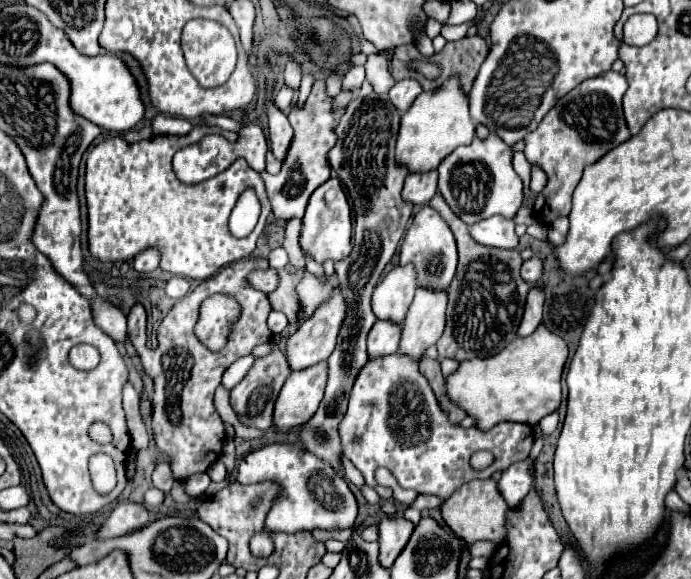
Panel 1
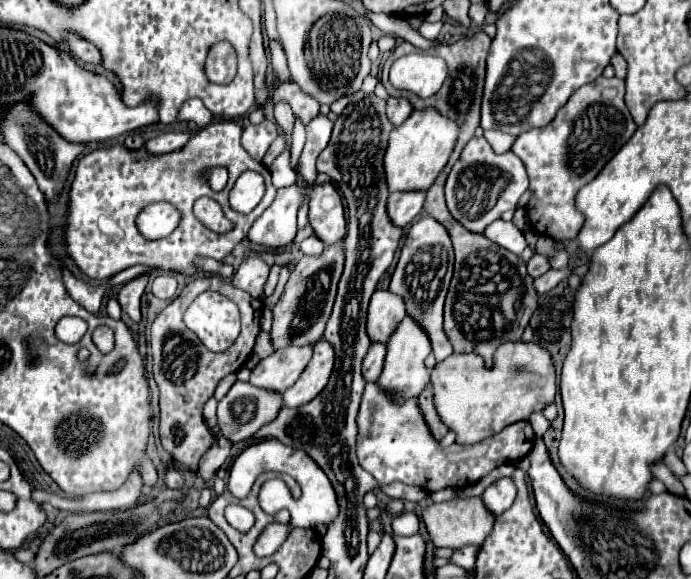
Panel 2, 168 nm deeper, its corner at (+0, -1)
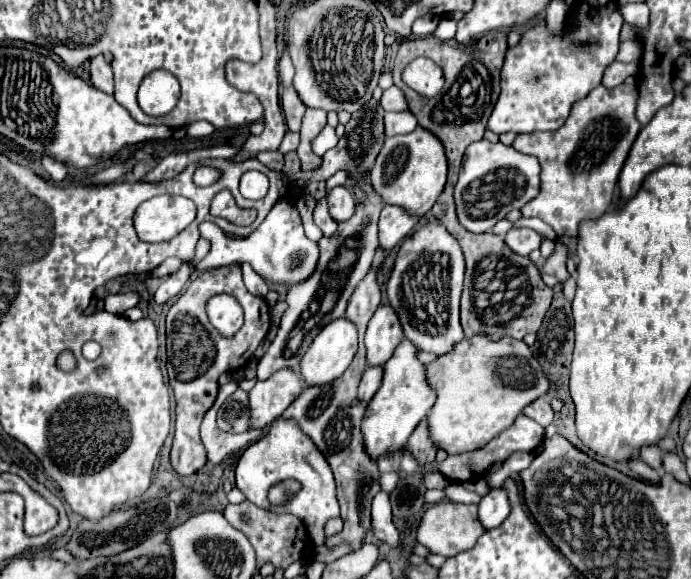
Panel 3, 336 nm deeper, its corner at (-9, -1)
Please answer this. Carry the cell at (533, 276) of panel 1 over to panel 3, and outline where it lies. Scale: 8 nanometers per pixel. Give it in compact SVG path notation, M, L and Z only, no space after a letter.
M556 243L556 251L552 253L552 257L546 259L542 271L546 271L548 275L554 275L560 283L566 283L570 279L570 273L566 269L566 255L568 255L566 247L560 245L560 243Z

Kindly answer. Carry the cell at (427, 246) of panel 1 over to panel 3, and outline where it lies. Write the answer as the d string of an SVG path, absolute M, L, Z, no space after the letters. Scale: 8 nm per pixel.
M440 223L424 225L400 245L386 293L400 319L404 337L416 345L416 349L440 355L452 349L456 341L464 339L458 317L464 271L466 265L460 245Z

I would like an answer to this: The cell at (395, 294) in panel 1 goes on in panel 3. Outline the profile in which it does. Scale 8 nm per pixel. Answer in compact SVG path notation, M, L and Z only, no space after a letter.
M380 305L374 317L370 319L364 337L368 367L384 365L392 357L394 349L402 339L404 333L400 329L400 321L396 319L396 313L392 313L390 305Z

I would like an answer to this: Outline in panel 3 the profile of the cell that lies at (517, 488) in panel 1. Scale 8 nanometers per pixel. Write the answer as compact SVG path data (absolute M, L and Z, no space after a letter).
M492 489L478 503L478 519L480 525L484 525L484 529L494 529L508 517L508 513L510 513L510 505L504 489Z

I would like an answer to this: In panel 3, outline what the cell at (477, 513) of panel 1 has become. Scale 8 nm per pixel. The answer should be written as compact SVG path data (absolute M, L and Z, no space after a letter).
M440 501L430 509L426 509L426 513L422 515L416 527L418 543L424 545L430 553L438 553L444 557L454 557L456 553L468 551L482 533L484 533L484 527L476 517L476 505L454 503L454 501Z

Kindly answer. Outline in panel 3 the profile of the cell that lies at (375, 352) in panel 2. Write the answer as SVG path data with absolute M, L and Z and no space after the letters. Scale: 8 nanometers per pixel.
M376 367L376 369L366 369L364 375L362 375L362 381L360 381L360 387L358 387L358 397L360 401L368 403L376 389L380 387L380 373L382 373L382 367Z

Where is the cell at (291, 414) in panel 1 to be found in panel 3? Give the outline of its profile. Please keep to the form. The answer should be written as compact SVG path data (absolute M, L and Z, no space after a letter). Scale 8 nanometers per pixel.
M346 317L330 321L302 357L306 385L326 385L344 373L358 351L356 325Z

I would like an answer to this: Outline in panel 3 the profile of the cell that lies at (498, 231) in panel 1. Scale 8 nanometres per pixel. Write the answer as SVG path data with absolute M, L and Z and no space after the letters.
M510 229L506 235L506 245L518 255L528 255L530 251L538 249L542 241L544 237L534 229Z

